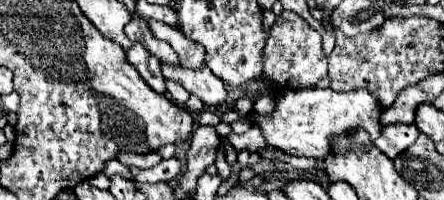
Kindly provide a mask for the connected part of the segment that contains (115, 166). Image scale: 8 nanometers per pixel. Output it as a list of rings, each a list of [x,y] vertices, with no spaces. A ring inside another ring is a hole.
[[[107,160],[105,168],[103,168],[103,174],[105,174],[107,178],[109,178],[109,176],[113,176],[113,174],[121,174],[121,176],[125,176],[125,178],[133,180],[133,178],[131,178],[129,168],[127,168],[127,166],[123,166],[119,160]]]

